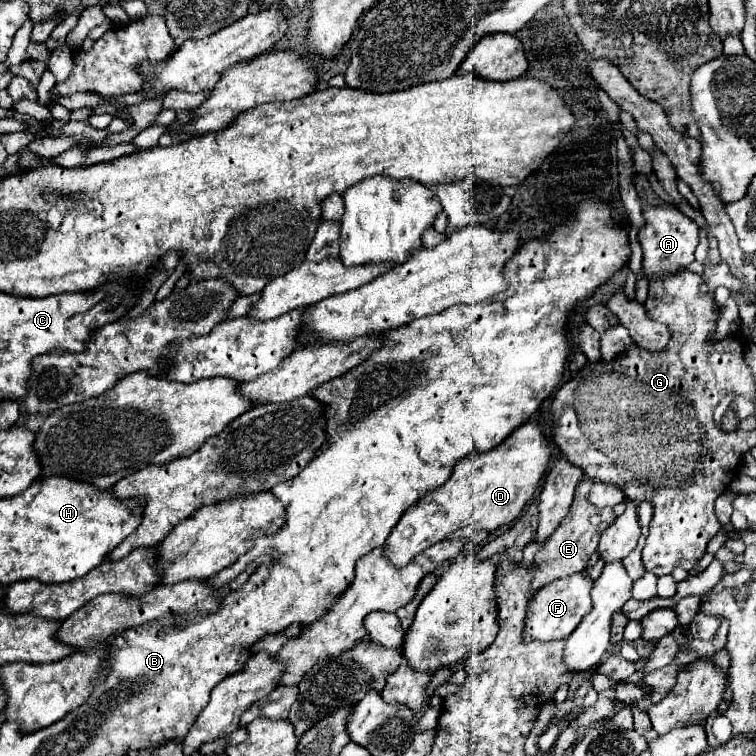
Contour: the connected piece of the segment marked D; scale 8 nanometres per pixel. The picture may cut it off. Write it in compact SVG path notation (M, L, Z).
M536 418L524 422L494 450L468 454L454 466L452 476L444 486L430 490L430 494L424 494L414 506L410 506L410 510L406 510L406 514L402 514L390 532L390 538L386 538L384 554L392 564L406 566L416 554L468 524L486 532L510 526L536 496L540 480L548 470L550 456L550 444Z

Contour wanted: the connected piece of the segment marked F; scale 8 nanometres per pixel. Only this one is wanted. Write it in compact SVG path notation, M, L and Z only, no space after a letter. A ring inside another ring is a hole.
M572 574L568 578L554 580L552 584L540 588L530 602L530 610L526 612L526 626L524 626L524 642L552 642L552 640L564 640L572 634L572 630L580 624L580 620L590 612L590 590L592 580L584 574Z

